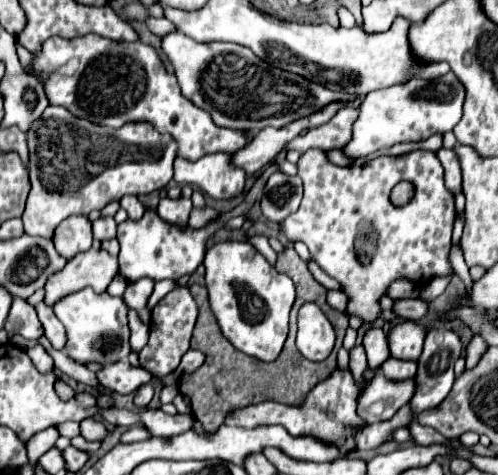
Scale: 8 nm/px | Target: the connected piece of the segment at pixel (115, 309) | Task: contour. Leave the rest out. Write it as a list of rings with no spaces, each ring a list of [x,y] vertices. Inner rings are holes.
[[[91,287],[63,297],[59,305],[53,307],[57,319],[67,329],[67,355],[77,363],[97,361],[97,363],[115,363],[129,355],[129,325],[127,313],[129,307],[121,297],[113,297],[107,291],[95,293]]]

